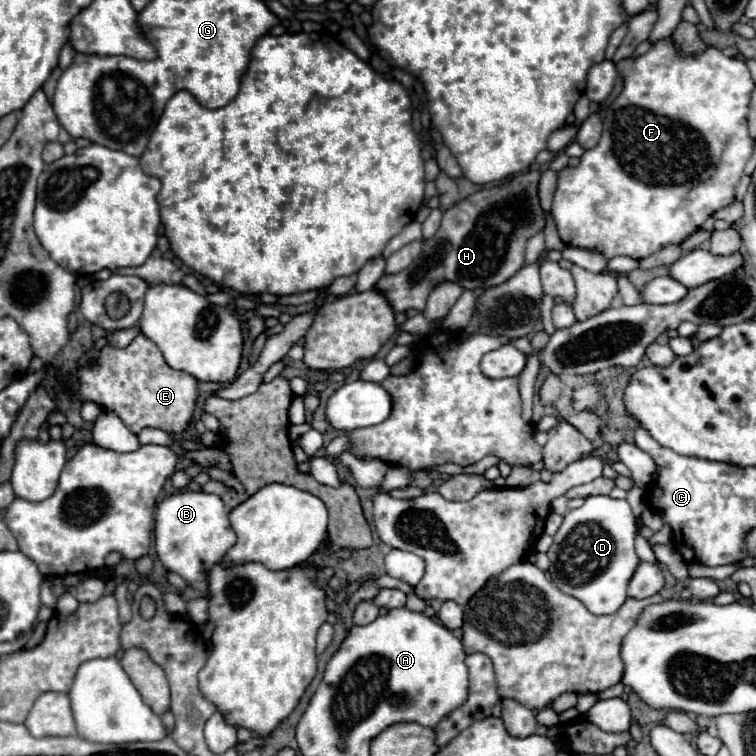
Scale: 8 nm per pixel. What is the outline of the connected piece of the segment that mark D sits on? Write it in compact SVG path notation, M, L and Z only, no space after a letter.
M588 497L582 507L564 517L548 549L552 583L566 595L580 599L594 615L610 615L628 599L628 583L638 569L634 539L638 523L624 499Z

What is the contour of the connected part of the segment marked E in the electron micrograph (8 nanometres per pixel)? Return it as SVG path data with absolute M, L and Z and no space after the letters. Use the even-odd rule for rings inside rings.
M142 333L126 347L114 349L106 345L100 351L100 359L78 371L80 389L76 397L82 401L94 401L102 409L114 411L132 433L140 433L144 427L162 431L182 431L192 419L194 403L198 397L196 379L184 371L168 367L160 349Z

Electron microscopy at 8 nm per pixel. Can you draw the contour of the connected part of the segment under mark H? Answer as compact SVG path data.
M530 169L502 185L480 189L450 207L436 235L424 241L420 257L400 273L384 275L376 283L376 287L386 293L394 311L422 311L430 291L444 281L458 283L464 289L488 289L510 279L526 261L526 241L546 225L538 199L538 183L540 171Z

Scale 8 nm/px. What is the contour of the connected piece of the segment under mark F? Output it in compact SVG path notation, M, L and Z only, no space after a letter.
M662 39L662 41L654 43L648 53L640 55L634 61L632 59L622 59L618 63L618 71L624 75L624 89L618 95L618 99L610 105L610 109L606 111L602 139L600 139L600 143L594 149L584 151L584 155L580 157L580 165L578 167L566 167L566 169L560 171L558 187L556 187L556 193L554 193L554 203L552 203L552 211L550 213L554 215L556 225L558 225L558 235L560 235L560 239L566 245L598 249L608 259L612 259L616 255L628 255L628 257L634 257L634 259L644 259L644 257L656 253L660 247L664 247L668 243L682 243L688 235L692 235L696 229L700 229L700 225L712 213L716 213L718 209L722 209L722 207L726 207L726 205L730 205L734 201L736 185L738 185L740 177L744 175L744 165L750 159L752 149L754 149L754 141L748 137L746 122L748 103L750 103L752 89L754 89L754 81L752 81L750 71L748 71L746 63L742 59L726 57L716 47L708 47L702 55L684 59L684 57L678 55L678 51L676 51L676 47L672 45L670 39Z

